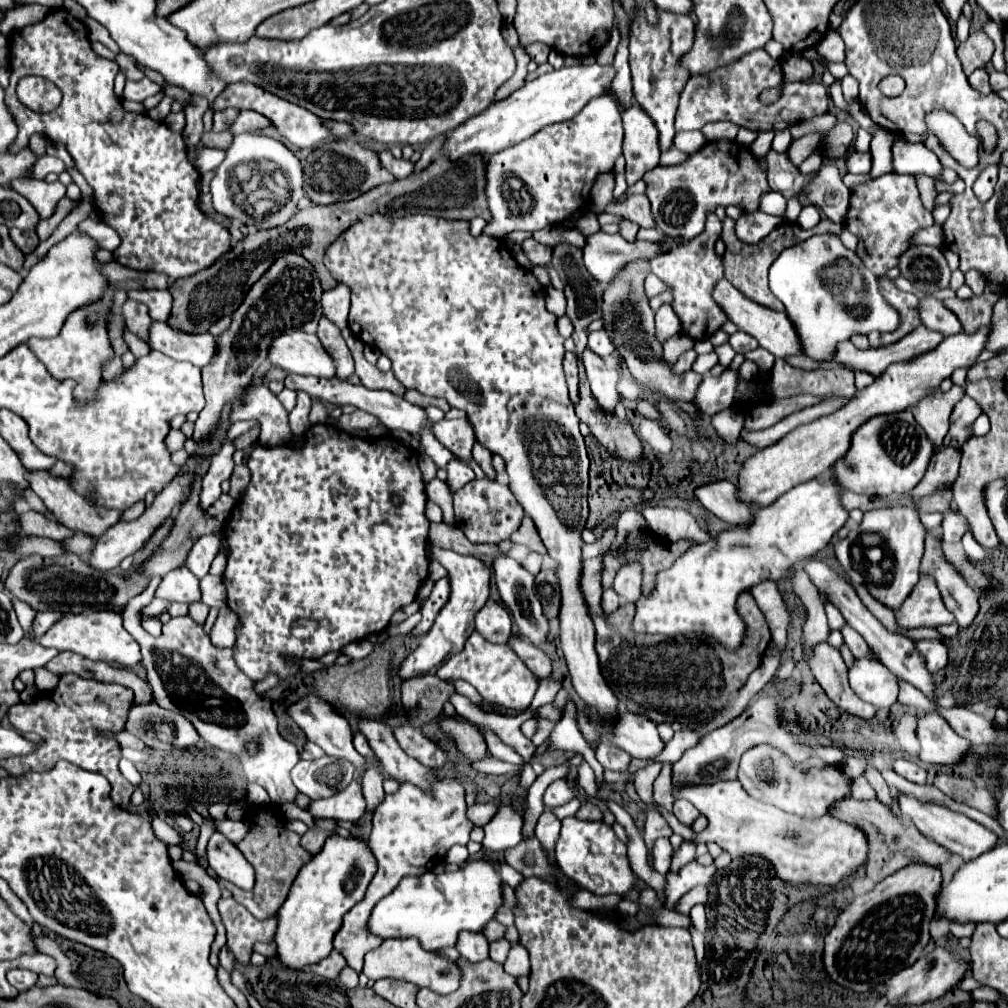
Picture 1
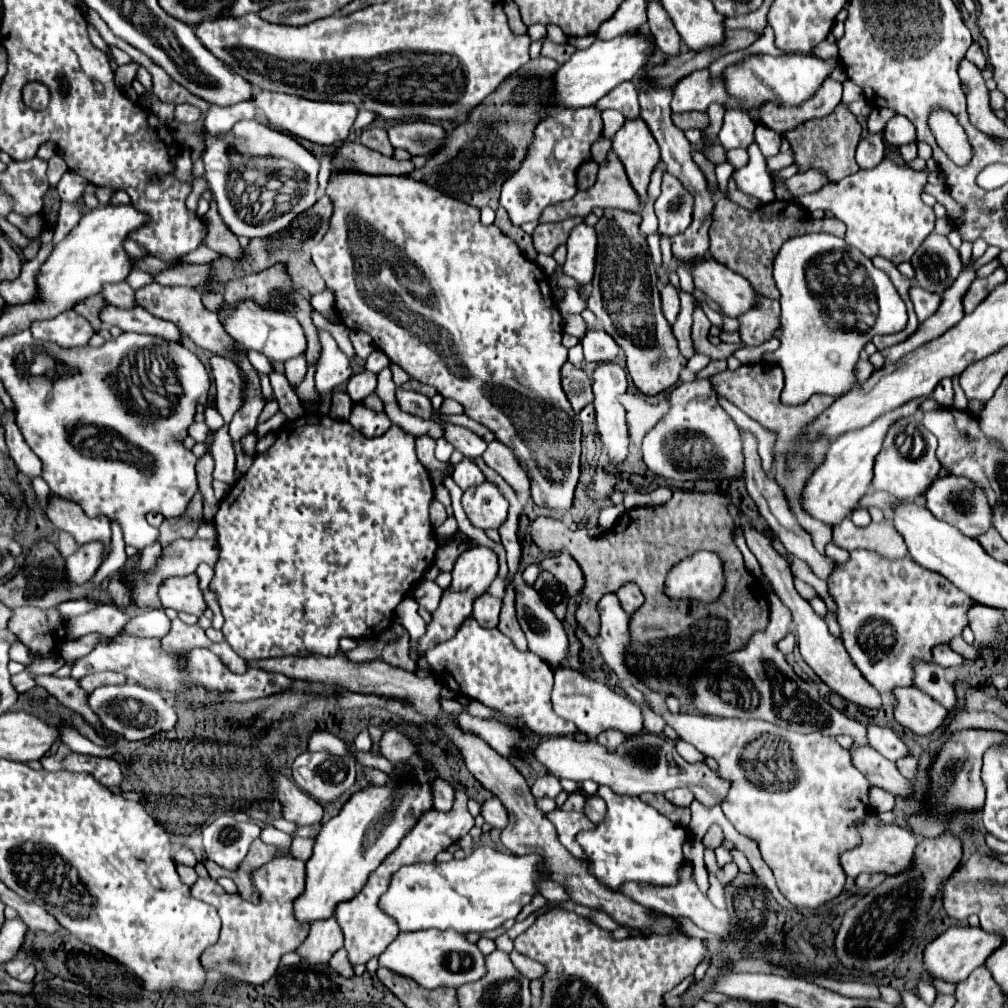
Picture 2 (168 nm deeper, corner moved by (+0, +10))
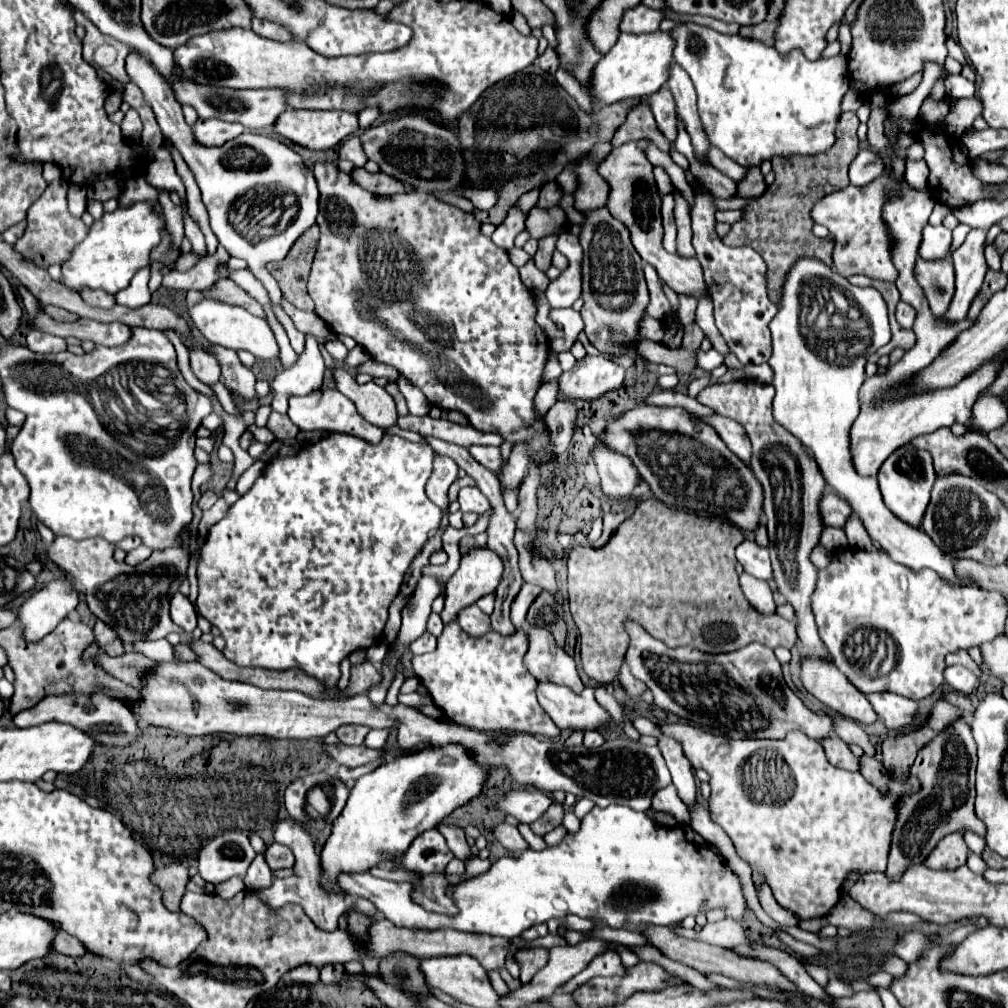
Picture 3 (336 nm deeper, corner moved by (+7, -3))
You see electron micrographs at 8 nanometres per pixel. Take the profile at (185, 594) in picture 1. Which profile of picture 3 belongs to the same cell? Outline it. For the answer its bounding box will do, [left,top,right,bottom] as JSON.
[171,592,197,632]

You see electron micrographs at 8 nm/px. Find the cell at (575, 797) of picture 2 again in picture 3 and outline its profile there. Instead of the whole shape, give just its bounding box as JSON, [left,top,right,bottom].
[531,804,565,836]

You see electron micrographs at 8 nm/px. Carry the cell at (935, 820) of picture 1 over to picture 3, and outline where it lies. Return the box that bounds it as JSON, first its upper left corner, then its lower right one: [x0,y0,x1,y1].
[821,736,861,772]

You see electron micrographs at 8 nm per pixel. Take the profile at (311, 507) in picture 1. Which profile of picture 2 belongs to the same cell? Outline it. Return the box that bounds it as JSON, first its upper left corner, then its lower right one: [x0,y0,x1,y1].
[210,413,438,661]

